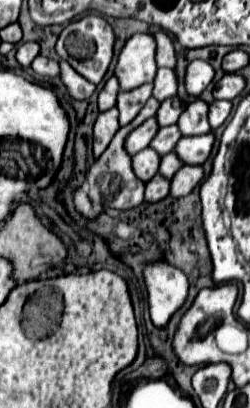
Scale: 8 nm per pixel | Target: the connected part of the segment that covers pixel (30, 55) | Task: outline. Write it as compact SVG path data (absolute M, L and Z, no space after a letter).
M22 43L16 51L16 59L22 67L28 67L34 61L34 57L38 55L38 51L40 51L40 47L36 43Z

